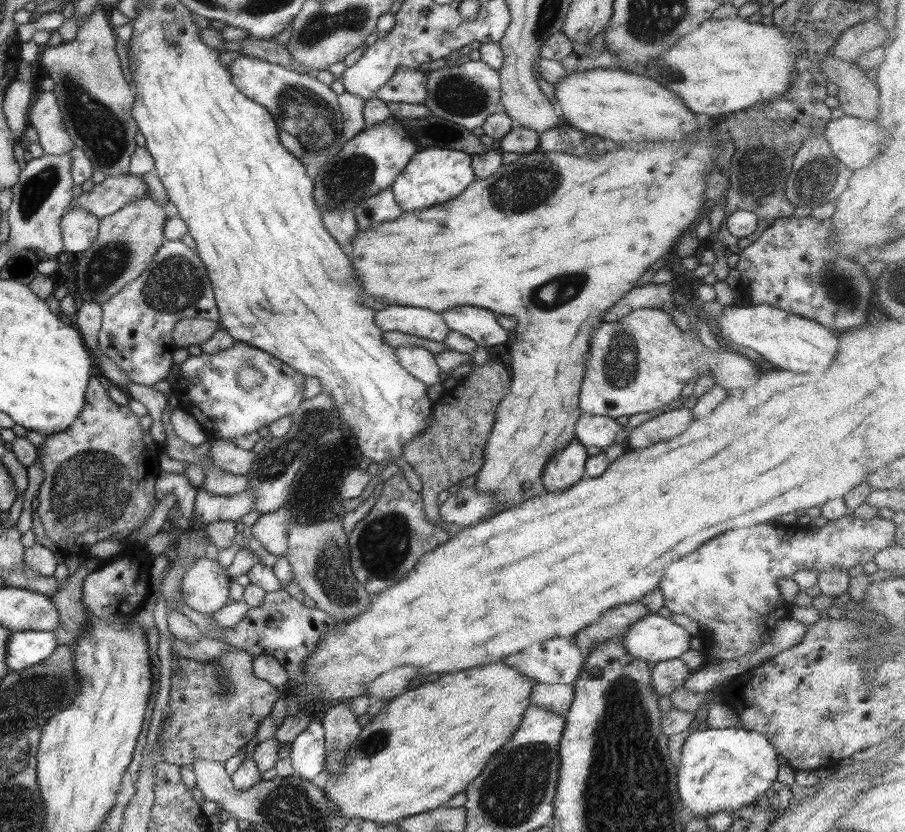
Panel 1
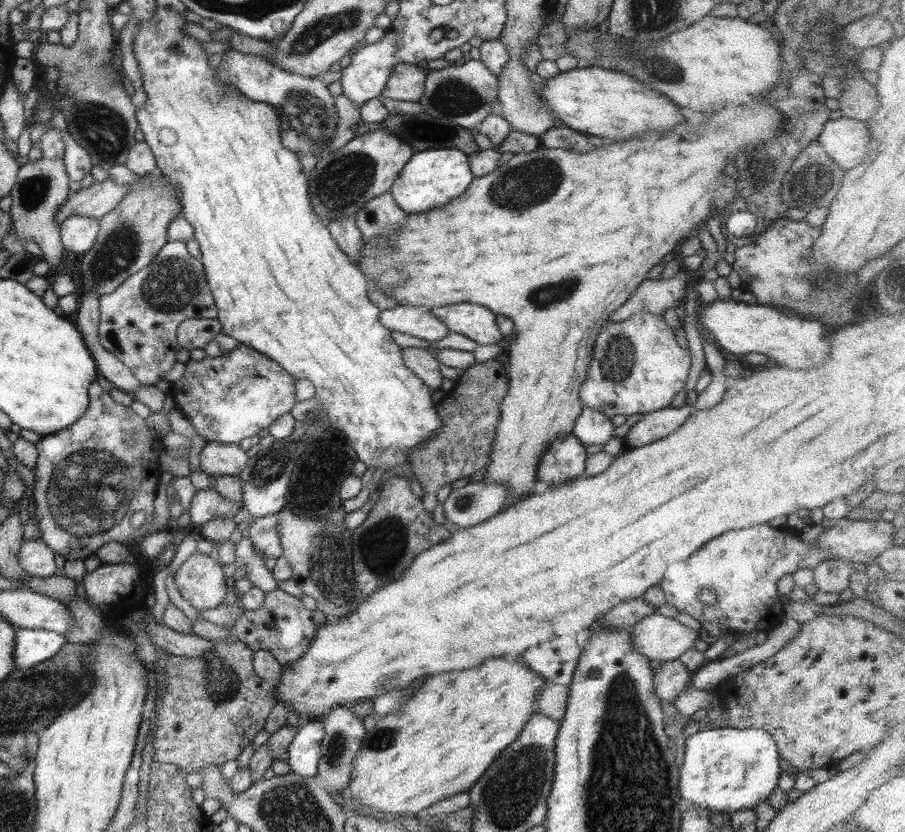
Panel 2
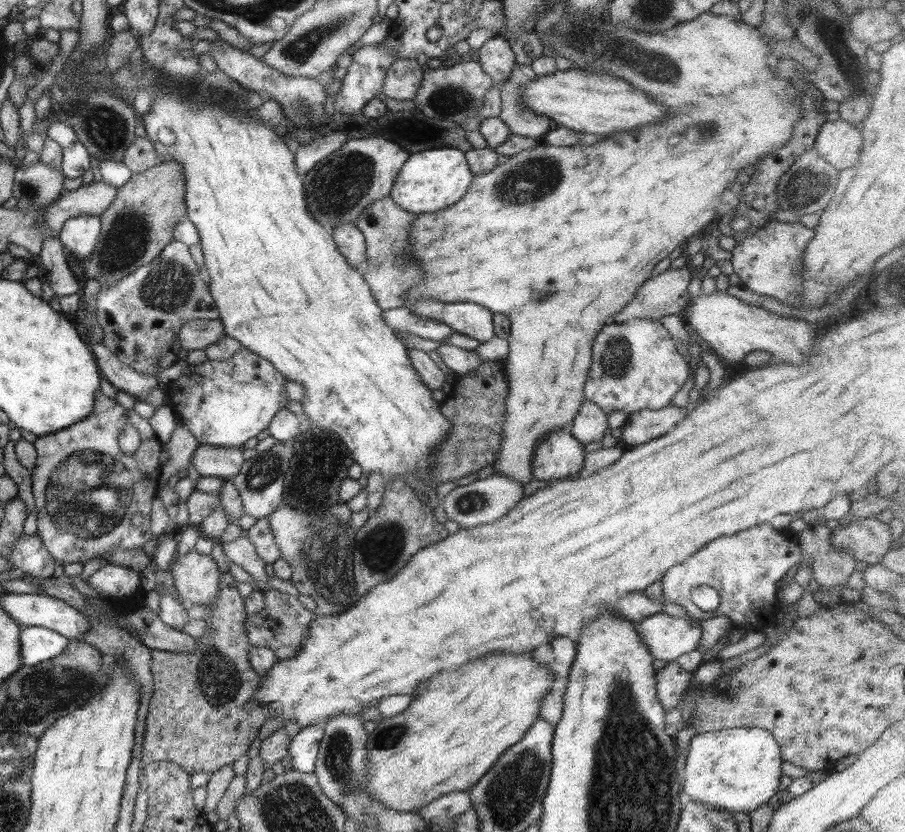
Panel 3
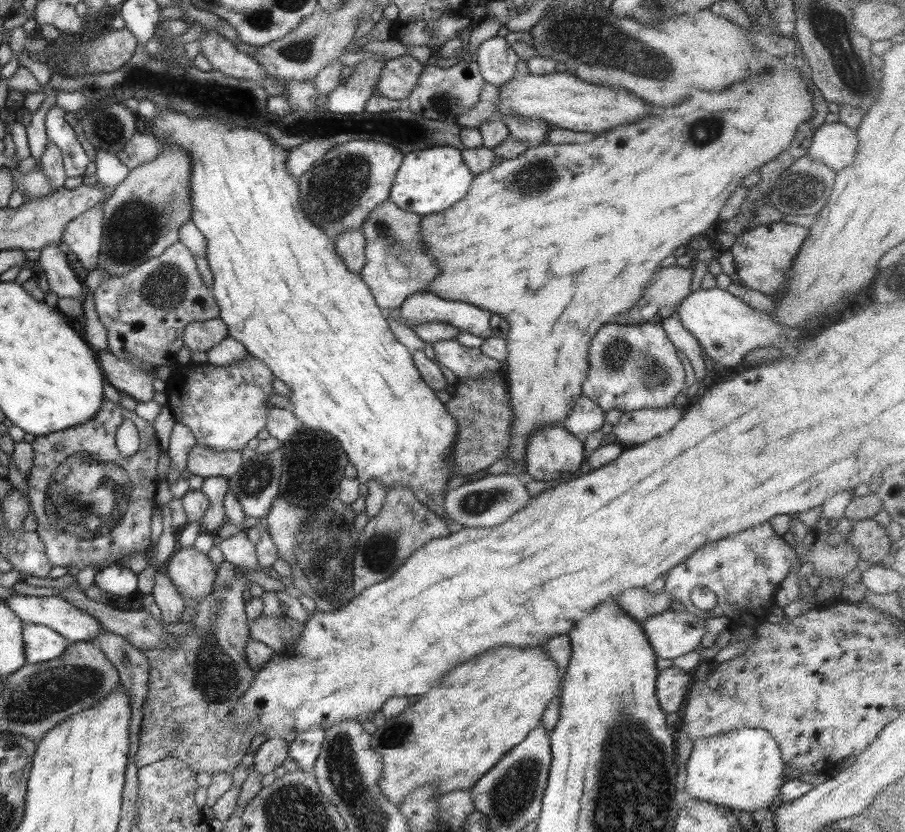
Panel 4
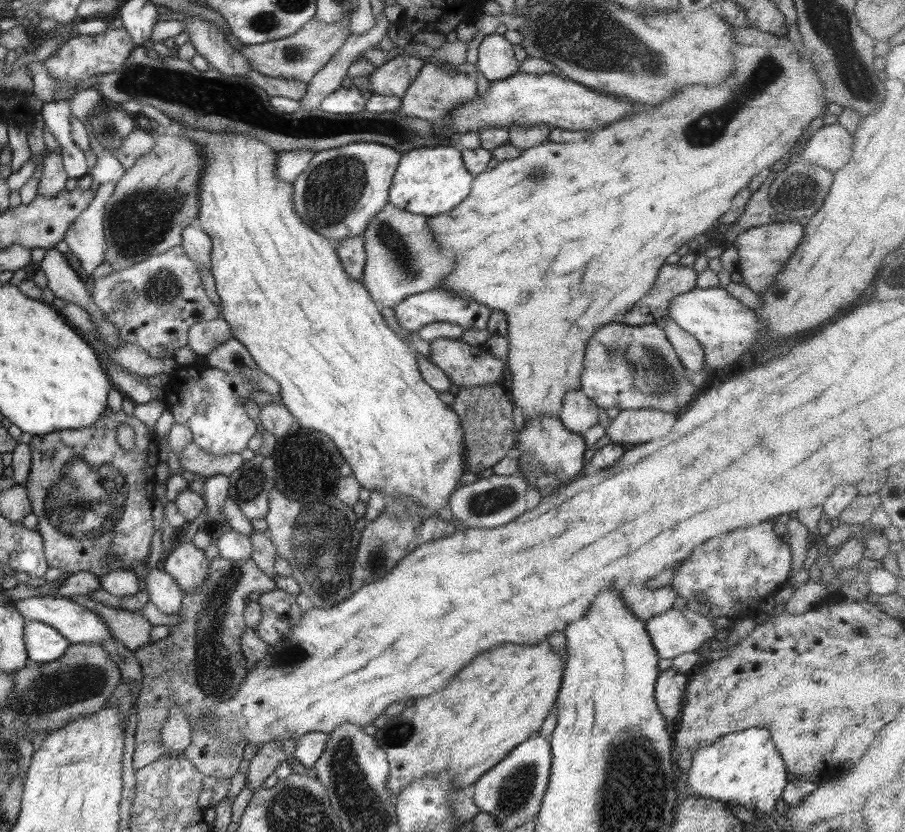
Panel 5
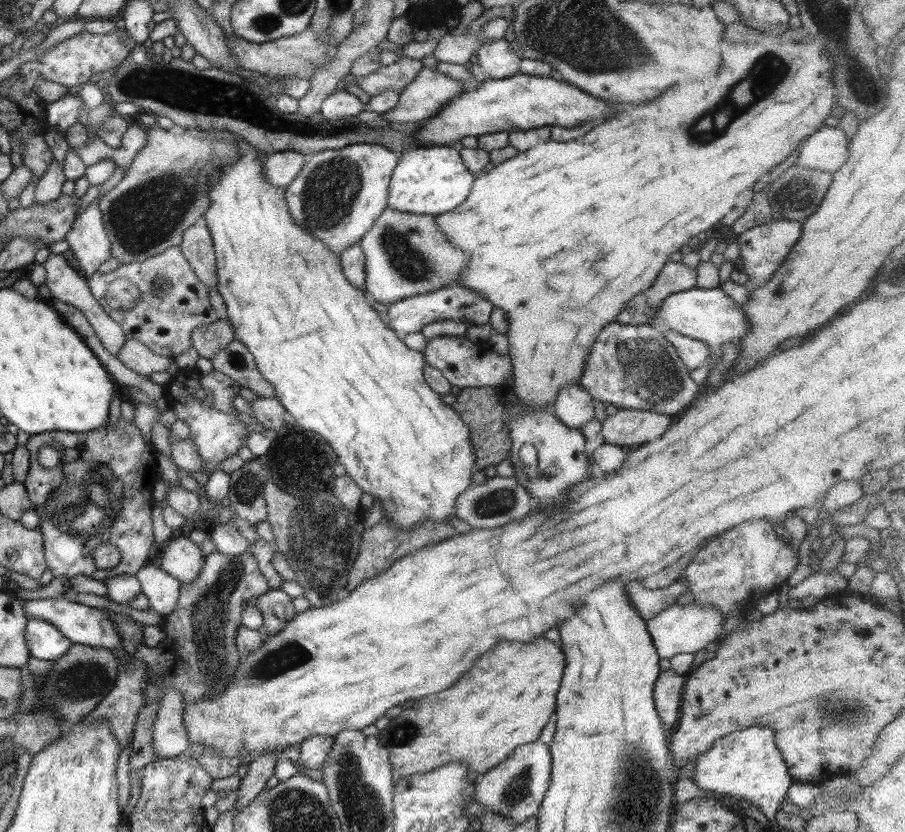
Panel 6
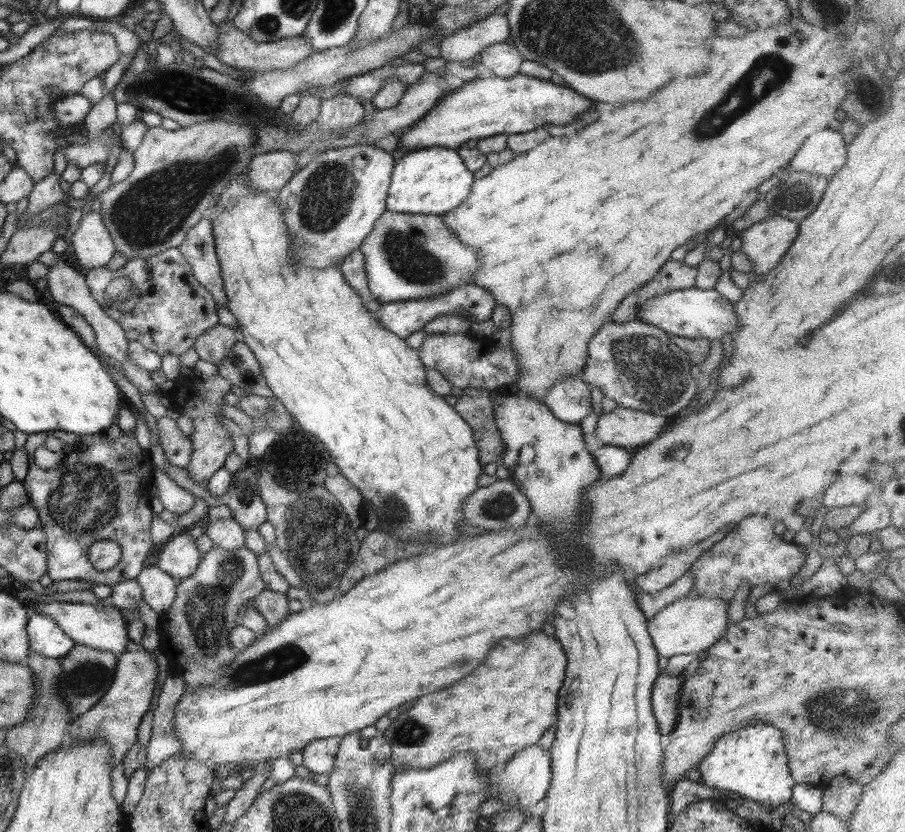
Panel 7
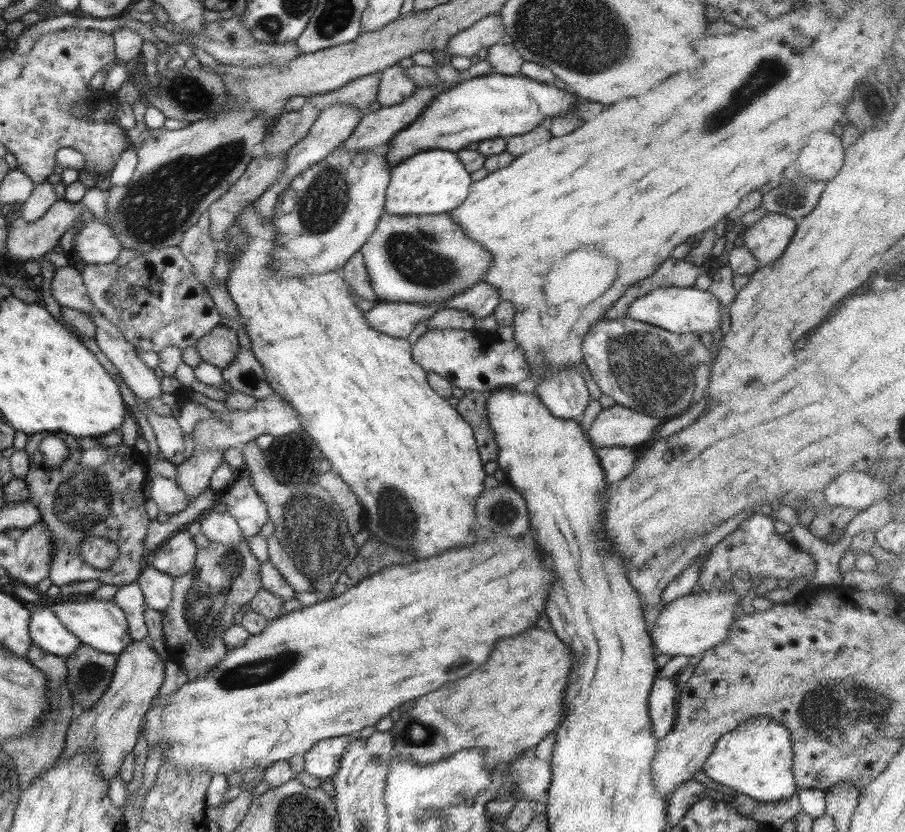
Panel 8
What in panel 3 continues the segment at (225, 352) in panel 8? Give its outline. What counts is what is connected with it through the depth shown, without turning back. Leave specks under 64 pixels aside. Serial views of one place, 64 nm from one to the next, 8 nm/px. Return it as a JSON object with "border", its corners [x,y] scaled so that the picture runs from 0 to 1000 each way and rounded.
{"border":[[[213,383],[200,389],[196,406],[204,422],[227,421],[240,406],[246,403],[246,391],[242,383],[220,385]]]}

